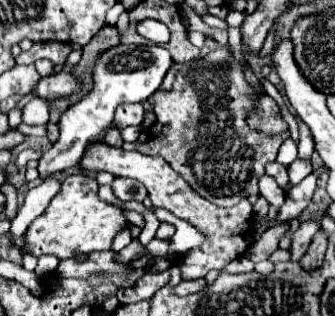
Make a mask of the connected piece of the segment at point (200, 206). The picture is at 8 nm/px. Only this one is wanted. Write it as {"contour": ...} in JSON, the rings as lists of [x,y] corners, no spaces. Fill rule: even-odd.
{"contour":[[[98,142],[98,144],[90,146],[88,154],[82,158],[80,164],[86,170],[92,170],[92,172],[102,172],[104,170],[104,172],[110,172],[112,176],[124,176],[124,178],[140,180],[146,186],[146,190],[150,194],[150,200],[152,200],[152,204],[156,208],[170,210],[174,216],[190,222],[200,232],[204,232],[206,242],[202,246],[186,252],[180,258],[182,280],[204,278],[210,270],[224,268],[232,260],[244,256],[248,246],[252,244],[254,206],[246,198],[230,208],[216,206],[216,204],[208,202],[208,200],[204,200],[198,192],[194,192],[190,188],[190,184],[180,174],[174,174],[170,164],[160,156],[146,156],[146,154],[140,154],[140,152],[126,152],[122,148],[112,148],[108,144],[104,144],[104,142]]]}

